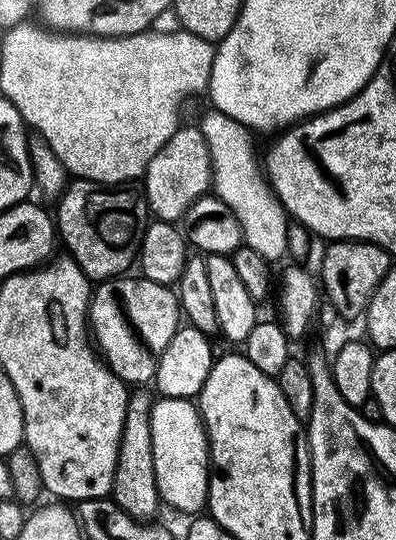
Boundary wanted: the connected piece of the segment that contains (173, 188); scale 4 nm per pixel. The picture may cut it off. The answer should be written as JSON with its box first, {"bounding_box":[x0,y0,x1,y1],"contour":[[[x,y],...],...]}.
{"bounding_box":[145,127,213,224],"contour":[[[181,127],[171,141],[152,159],[145,174],[147,199],[156,220],[176,224],[180,222],[194,204],[212,190],[213,159],[200,128]]]}

